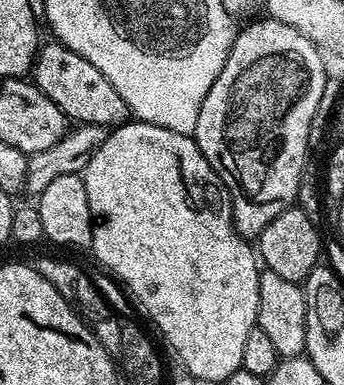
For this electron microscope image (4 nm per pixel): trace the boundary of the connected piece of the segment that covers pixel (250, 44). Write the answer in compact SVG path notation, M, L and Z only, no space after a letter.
M250 20L246 24L249 26L234 36L227 63L223 71L219 71L219 79L211 83L211 91L207 91L207 99L203 99L199 107L199 119L192 134L199 151L203 151L213 168L216 180L225 184L233 200L233 225L246 239L256 239L275 215L296 202L301 176L307 168L305 156L311 152L311 119L315 119L315 107L319 107L319 99L323 99L327 80L323 53L314 41L295 31L295 27L287 27L287 23L259 20Z

